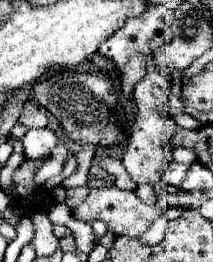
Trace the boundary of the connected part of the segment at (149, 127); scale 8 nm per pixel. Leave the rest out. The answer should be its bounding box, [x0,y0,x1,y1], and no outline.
[121,56,175,184]

